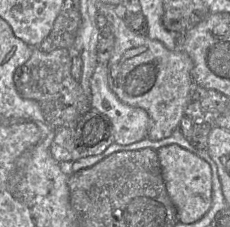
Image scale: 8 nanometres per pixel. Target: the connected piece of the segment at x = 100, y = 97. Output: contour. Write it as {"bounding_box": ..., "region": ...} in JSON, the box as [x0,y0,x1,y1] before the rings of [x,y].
{"bounding_box":[91,63,148,145],"region":[[[98,63],[91,78],[91,107],[105,114],[112,123],[114,141],[128,145],[147,138],[148,113],[122,102],[108,84],[108,67]]]}

